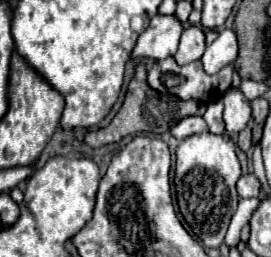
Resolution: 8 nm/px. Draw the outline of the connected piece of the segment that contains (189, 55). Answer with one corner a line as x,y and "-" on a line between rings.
188,26
182,32
182,40
180,40
180,48
176,52
176,62
178,64
188,64
194,60
200,60
206,48
206,36
204,30
198,26

